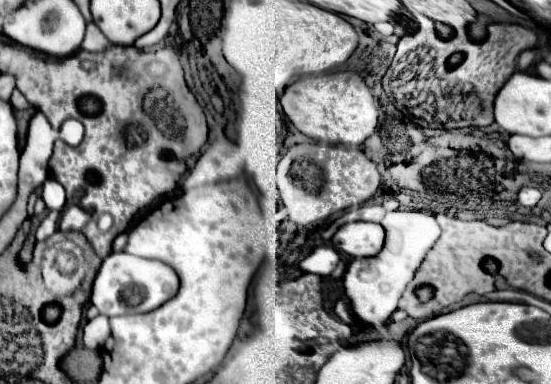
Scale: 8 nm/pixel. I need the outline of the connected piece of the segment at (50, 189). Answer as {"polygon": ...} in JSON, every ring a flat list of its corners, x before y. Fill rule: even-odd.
{"polygon":[[47,179,43,183,41,197,43,197,47,209,51,209,51,211,61,211,65,205,65,189,55,179]]}

